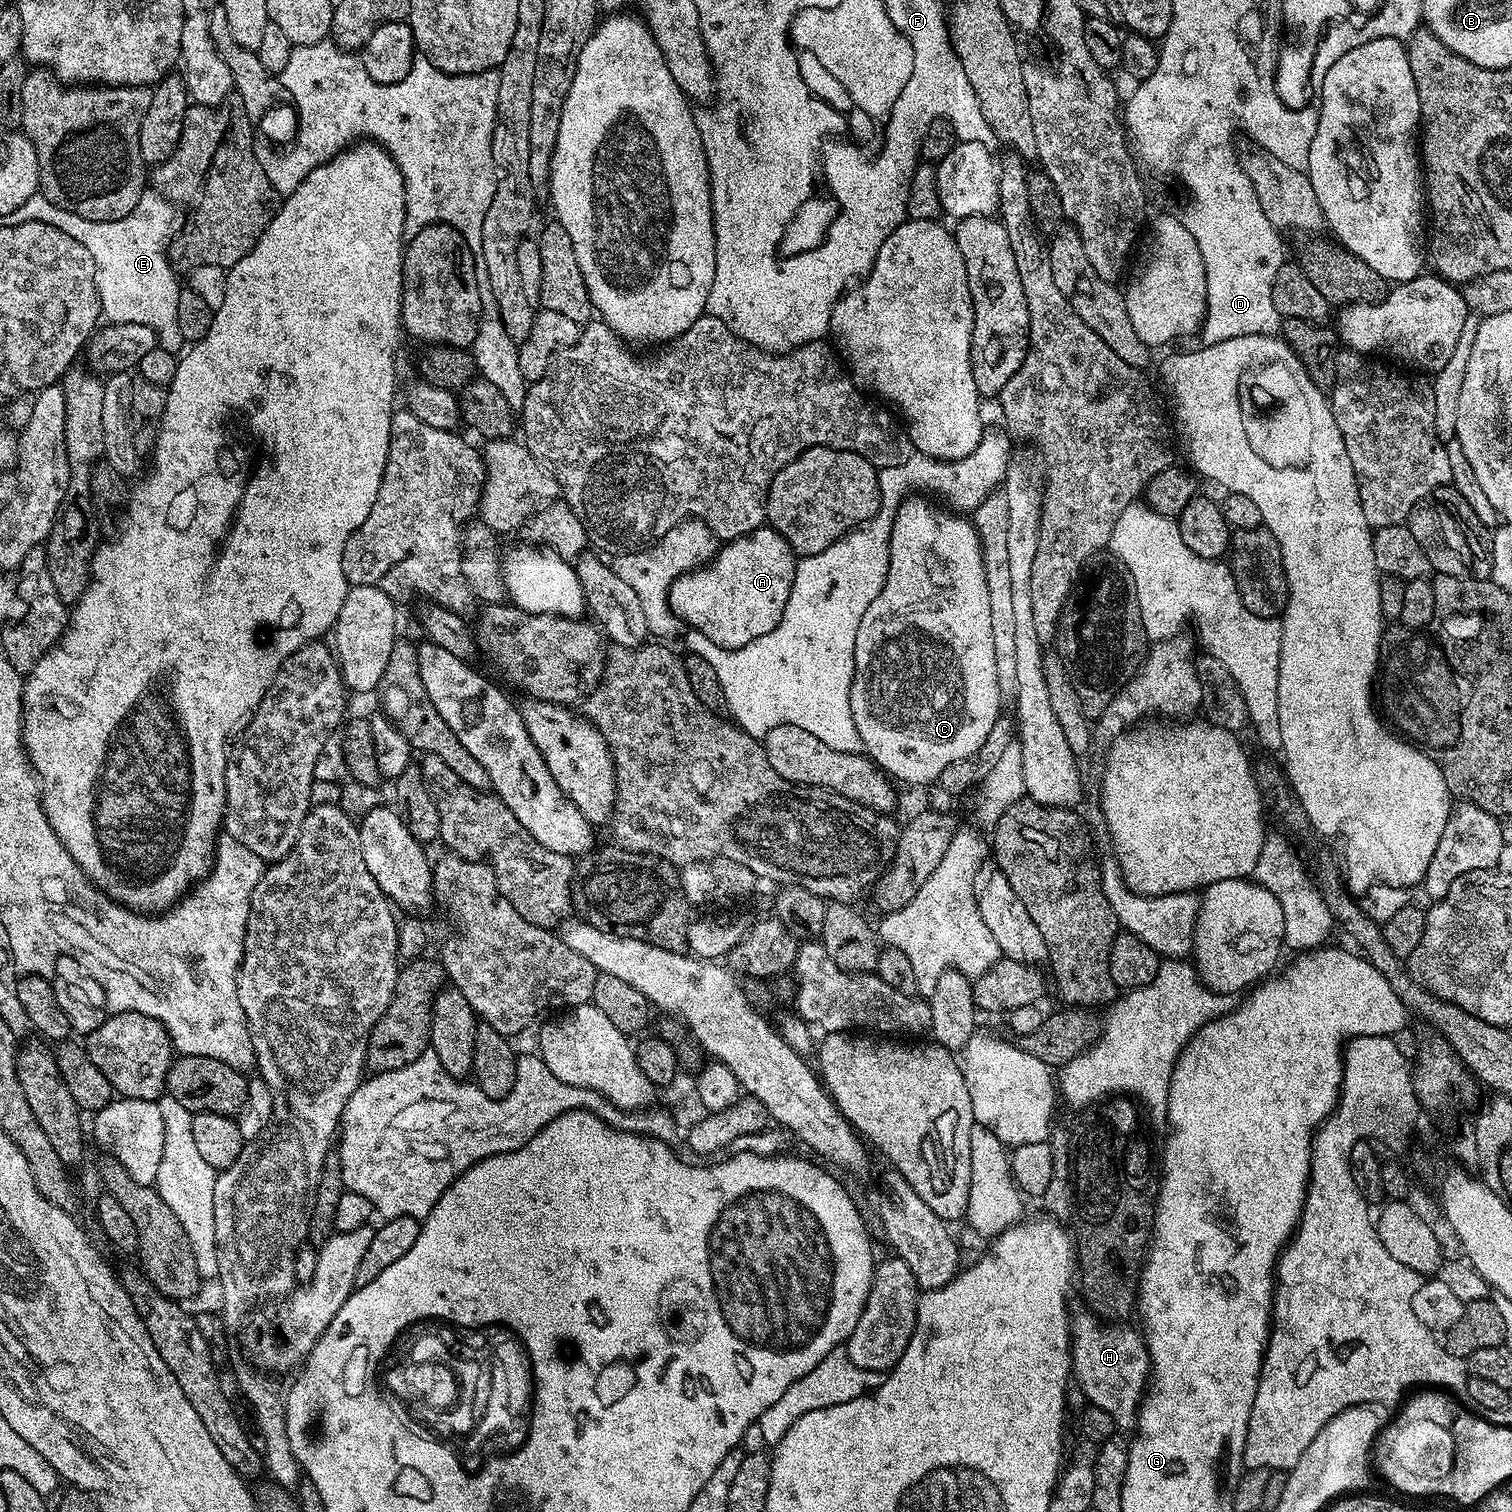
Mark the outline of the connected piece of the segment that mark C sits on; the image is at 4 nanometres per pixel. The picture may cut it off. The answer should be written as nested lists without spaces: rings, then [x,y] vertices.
[[[912,494],[901,499],[892,519],[892,532],[888,535],[888,573],[878,598],[866,606],[866,614],[862,614],[862,622],[858,622],[858,634],[854,638],[854,682],[850,686],[850,714],[854,714],[854,726],[860,735],[863,751],[893,781],[901,780],[904,784],[939,781],[946,766],[962,762],[962,758],[970,758],[980,749],[994,728],[994,722],[1002,716],[998,670],[994,667],[994,634],[990,627],[986,570],[982,570],[982,550],[976,528],[967,515],[957,514],[947,507],[939,508],[920,496],[923,495]]]

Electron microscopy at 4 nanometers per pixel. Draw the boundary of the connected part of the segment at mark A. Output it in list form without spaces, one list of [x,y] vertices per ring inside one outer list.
[[[771,526],[758,527],[750,534],[727,541],[709,563],[678,577],[668,591],[668,605],[691,631],[706,634],[714,646],[741,648],[754,642],[754,638],[762,638],[762,634],[770,634],[770,630],[782,622],[797,559],[782,534]]]

